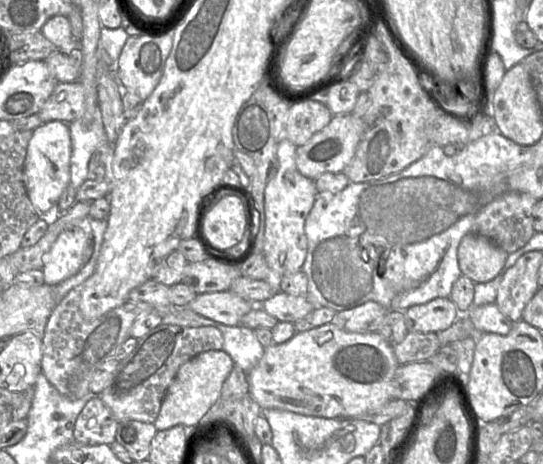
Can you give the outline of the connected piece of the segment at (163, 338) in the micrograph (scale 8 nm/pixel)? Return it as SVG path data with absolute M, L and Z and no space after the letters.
M161 324L138 339L136 347L120 361L111 382L99 397L119 421L132 419L154 423L167 389L179 368L202 352L222 350L223 344L224 338L221 331L213 326L181 327Z

